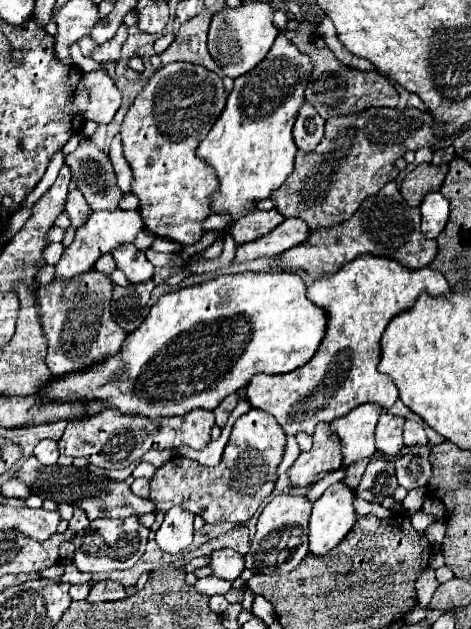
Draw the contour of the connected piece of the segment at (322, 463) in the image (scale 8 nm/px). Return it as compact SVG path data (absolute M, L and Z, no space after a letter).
M320 422L320 426L316 426L316 430L312 434L312 438L314 438L312 450L300 452L300 456L288 470L288 478L290 478L292 486L296 486L296 488L312 486L320 474L342 468L342 454L338 448L338 440L330 436L328 428L330 426L324 422Z

